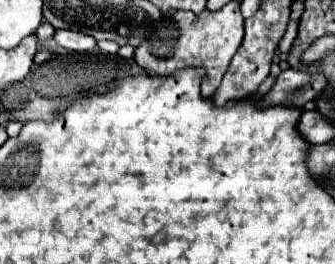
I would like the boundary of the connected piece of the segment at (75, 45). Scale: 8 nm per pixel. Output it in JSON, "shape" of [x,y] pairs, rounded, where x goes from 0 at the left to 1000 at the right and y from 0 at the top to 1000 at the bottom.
{"shape":[[[164,114],[158,152],[206,197],[266,197],[266,189],[290,182],[284,144],[272,144],[260,129],[236,129],[224,114]]]}

